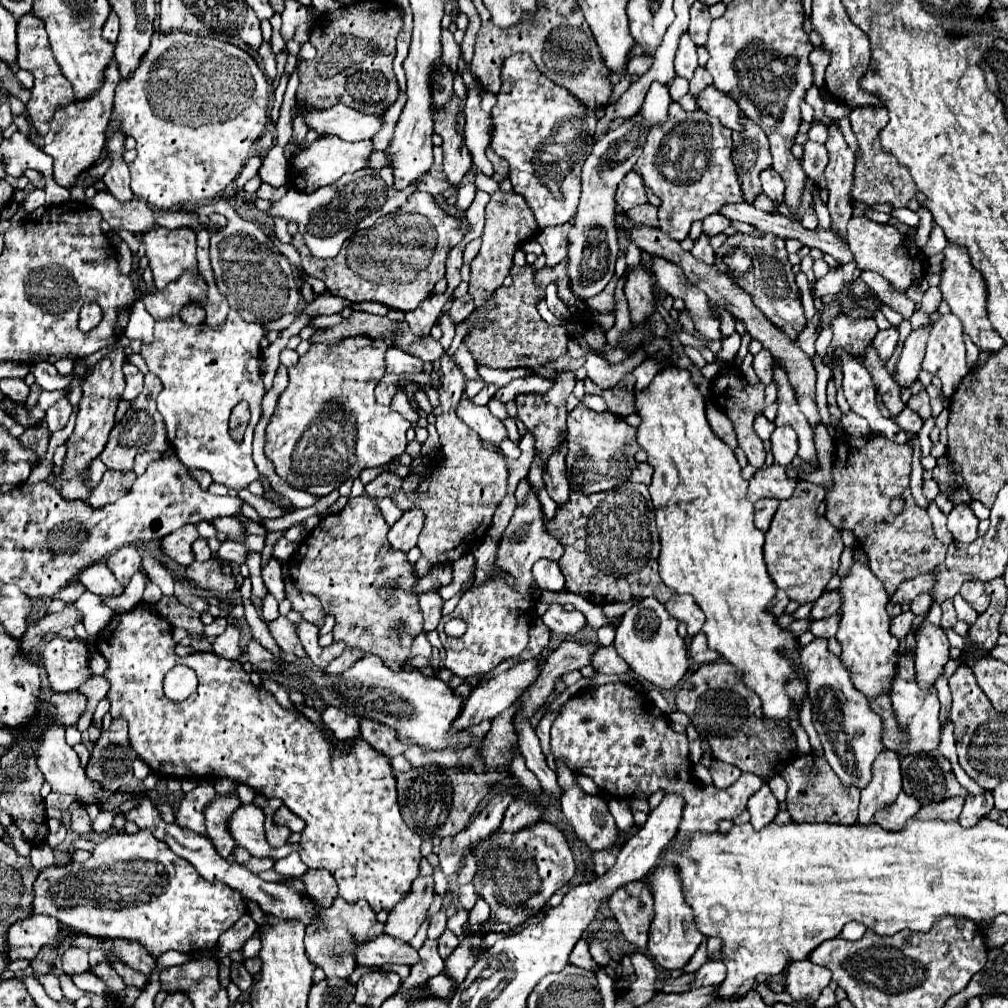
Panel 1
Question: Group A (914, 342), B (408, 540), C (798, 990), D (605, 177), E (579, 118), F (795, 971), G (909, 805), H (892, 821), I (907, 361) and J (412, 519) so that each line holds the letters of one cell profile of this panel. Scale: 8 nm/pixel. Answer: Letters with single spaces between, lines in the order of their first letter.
A I
B J
C F
D
E
G H

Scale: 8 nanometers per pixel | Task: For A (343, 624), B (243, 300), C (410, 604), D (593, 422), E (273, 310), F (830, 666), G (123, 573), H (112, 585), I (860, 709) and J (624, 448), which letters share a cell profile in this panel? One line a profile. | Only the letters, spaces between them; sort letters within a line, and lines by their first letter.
A C
B E
D J
F I
G
H

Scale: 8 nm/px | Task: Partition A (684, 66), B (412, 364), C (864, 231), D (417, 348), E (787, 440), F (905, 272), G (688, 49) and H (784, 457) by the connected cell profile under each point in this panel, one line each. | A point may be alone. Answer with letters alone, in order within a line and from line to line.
A G
B
C F
D
E H

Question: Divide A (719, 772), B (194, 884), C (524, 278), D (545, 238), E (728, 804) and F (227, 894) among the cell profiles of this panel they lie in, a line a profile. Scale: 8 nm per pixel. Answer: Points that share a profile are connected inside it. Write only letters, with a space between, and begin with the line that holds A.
A
B F
C
D
E

